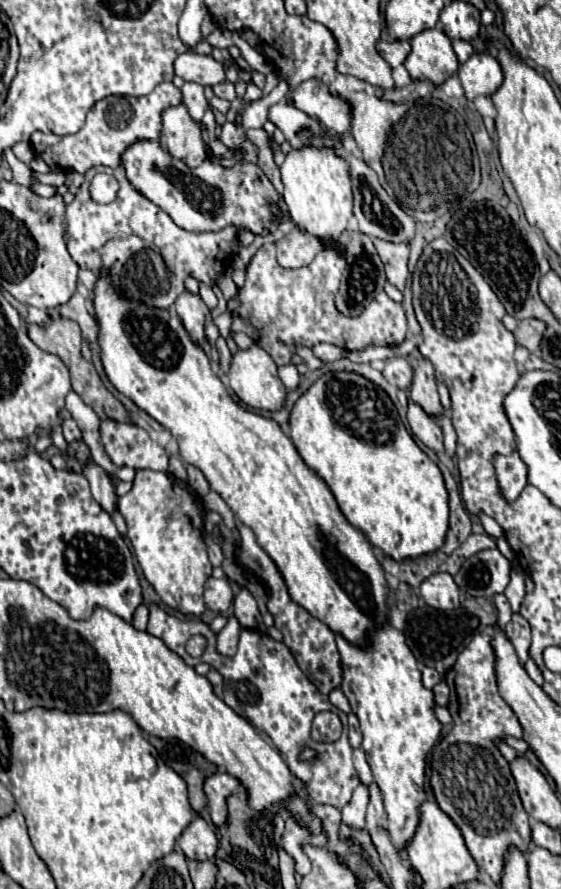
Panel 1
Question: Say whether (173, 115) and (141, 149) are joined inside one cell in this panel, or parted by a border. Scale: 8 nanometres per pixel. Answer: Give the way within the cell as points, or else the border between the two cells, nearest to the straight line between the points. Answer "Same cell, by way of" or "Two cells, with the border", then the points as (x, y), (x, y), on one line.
Two cells, with the border (159, 140), (162, 142), (162, 146), (174, 158), (183, 160), (189, 168), (198, 168), (210, 156)

